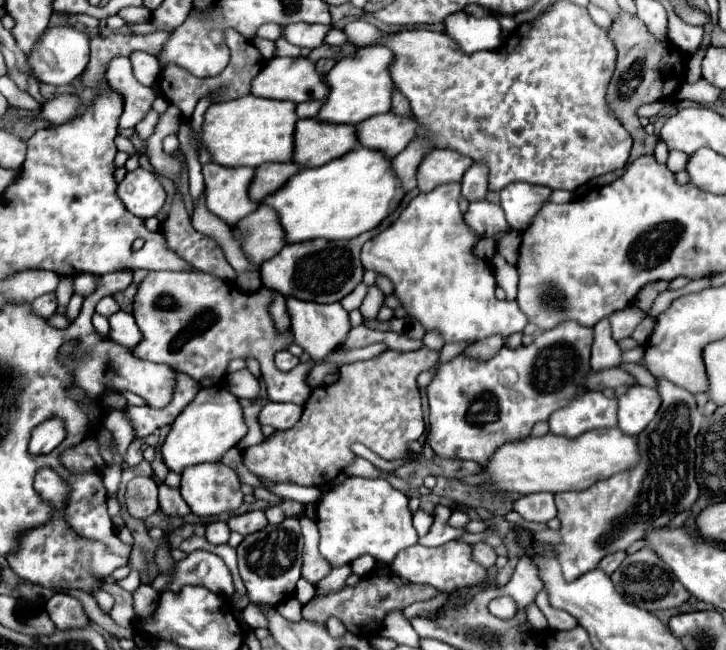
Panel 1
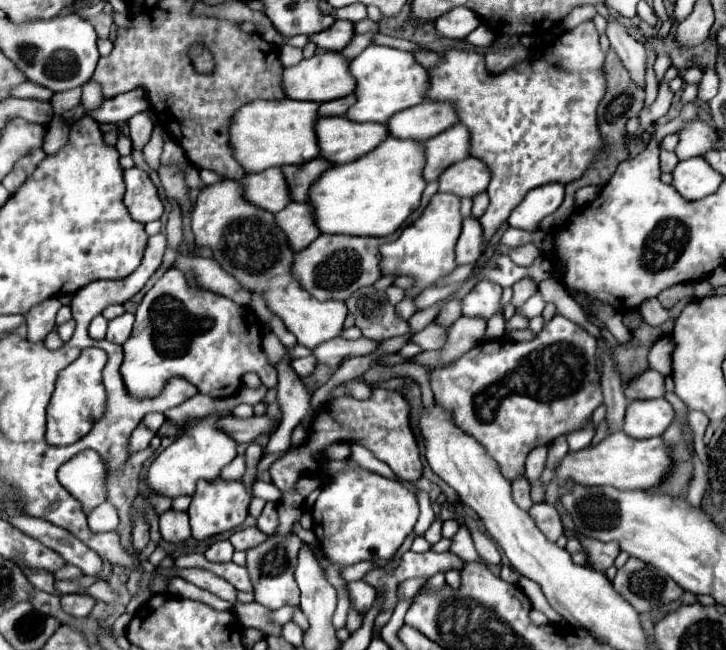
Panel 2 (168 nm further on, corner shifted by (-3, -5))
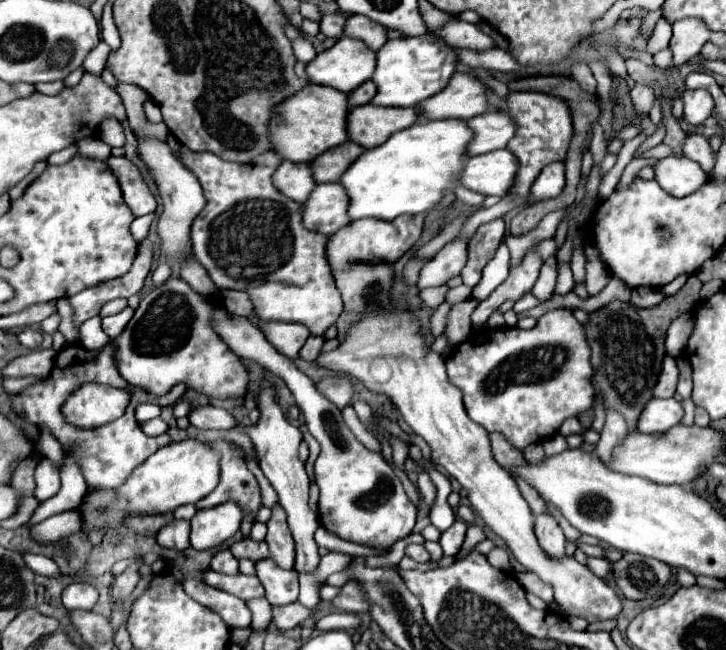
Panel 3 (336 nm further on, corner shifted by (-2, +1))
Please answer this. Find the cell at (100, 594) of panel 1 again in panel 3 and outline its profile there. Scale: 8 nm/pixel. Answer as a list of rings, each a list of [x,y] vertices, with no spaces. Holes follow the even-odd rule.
[[[24,553],[22,557],[24,557],[26,565],[28,565],[30,569],[34,569],[36,573],[42,573],[42,575],[50,575],[50,577],[56,577],[56,575],[60,573],[58,565],[56,565],[52,559],[48,559],[48,557],[42,557],[42,555],[34,555],[34,553]]]

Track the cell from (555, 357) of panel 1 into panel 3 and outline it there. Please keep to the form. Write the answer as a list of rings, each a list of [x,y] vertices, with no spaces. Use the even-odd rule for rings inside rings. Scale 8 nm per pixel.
[[[570,309],[548,311],[530,331],[520,327],[474,331],[474,335],[462,341],[462,345],[458,345],[446,359],[446,367],[448,381],[462,389],[468,417],[486,431],[504,433],[506,439],[518,449],[556,435],[564,419],[576,417],[592,407],[594,389],[590,383],[590,347],[586,345],[584,327],[574,319]]]

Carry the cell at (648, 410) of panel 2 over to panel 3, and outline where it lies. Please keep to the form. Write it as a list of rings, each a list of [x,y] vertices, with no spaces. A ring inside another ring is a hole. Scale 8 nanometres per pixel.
[[[650,399],[642,417],[638,419],[640,433],[666,433],[674,425],[678,425],[684,417],[684,409],[676,399]]]

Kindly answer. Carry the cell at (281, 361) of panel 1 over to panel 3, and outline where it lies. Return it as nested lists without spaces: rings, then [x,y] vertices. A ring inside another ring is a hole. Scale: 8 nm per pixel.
[[[396,307],[382,311],[380,315],[350,325],[338,347],[318,357],[318,365],[338,375],[354,377],[372,393],[382,393],[392,401],[410,429],[424,437],[432,447],[434,461],[468,491],[468,499],[484,523],[506,541],[514,557],[528,571],[534,571],[540,579],[552,583],[554,599],[560,603],[566,617],[583,617],[589,623],[616,619],[622,603],[610,585],[572,557],[550,561],[550,557],[542,553],[534,537],[534,515],[520,495],[516,481],[496,463],[486,429],[468,417],[462,403],[462,391],[448,381],[442,355],[426,345],[420,329],[422,323],[406,309]]]

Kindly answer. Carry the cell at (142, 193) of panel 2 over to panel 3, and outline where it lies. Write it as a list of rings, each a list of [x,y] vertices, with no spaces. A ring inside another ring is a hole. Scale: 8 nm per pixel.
[[[108,157],[106,165],[112,171],[112,175],[116,175],[124,201],[136,217],[156,211],[156,199],[132,161],[128,161],[126,157]]]

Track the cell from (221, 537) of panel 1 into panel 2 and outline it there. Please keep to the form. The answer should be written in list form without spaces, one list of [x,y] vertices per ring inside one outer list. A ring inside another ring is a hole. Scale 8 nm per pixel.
[[[221,539],[221,541],[215,541],[207,551],[205,551],[205,557],[211,559],[211,561],[231,561],[231,555],[233,555],[233,545],[227,541],[227,539]]]

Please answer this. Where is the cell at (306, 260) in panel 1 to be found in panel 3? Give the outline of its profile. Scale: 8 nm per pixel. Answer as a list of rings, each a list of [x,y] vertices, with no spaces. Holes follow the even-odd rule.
[[[400,215],[394,221],[358,219],[330,237],[330,243],[328,243],[330,267],[344,269],[346,265],[356,261],[394,263],[418,243],[418,239],[422,237],[422,231],[424,231],[424,215]]]

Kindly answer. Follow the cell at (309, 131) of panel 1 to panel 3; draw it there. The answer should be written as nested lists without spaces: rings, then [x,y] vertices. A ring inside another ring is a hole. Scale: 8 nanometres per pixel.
[[[360,105],[348,115],[348,135],[350,141],[372,149],[382,145],[392,133],[402,131],[418,121],[416,107],[380,107],[380,105]]]

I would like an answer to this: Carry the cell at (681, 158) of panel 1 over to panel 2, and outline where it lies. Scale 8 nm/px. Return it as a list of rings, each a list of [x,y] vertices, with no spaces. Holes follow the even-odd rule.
[[[661,149],[661,171],[663,173],[671,173],[677,163],[679,163],[679,159],[677,159],[675,153],[667,153],[667,151]]]

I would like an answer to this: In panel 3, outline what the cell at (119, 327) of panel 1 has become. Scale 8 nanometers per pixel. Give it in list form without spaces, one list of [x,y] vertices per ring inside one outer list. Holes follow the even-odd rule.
[[[126,307],[124,311],[120,311],[120,313],[116,313],[116,315],[104,317],[104,319],[102,319],[102,329],[108,333],[108,337],[116,337],[118,333],[124,331],[124,327],[126,327],[126,323],[132,319],[132,315],[134,315],[134,309]]]

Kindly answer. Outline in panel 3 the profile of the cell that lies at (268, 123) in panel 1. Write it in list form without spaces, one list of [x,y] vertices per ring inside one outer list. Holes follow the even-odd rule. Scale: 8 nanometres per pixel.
[[[308,83],[298,95],[288,97],[284,105],[274,109],[272,117],[272,151],[282,153],[284,159],[310,163],[324,151],[348,141],[346,117],[350,113],[348,95],[328,85]]]

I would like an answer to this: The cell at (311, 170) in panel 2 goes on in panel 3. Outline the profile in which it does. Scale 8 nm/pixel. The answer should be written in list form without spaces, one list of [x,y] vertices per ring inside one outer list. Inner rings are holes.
[[[344,143],[338,145],[326,153],[322,153],[320,157],[316,157],[310,165],[314,167],[314,179],[318,183],[326,183],[326,181],[338,181],[340,175],[362,155],[362,147],[358,143]]]

